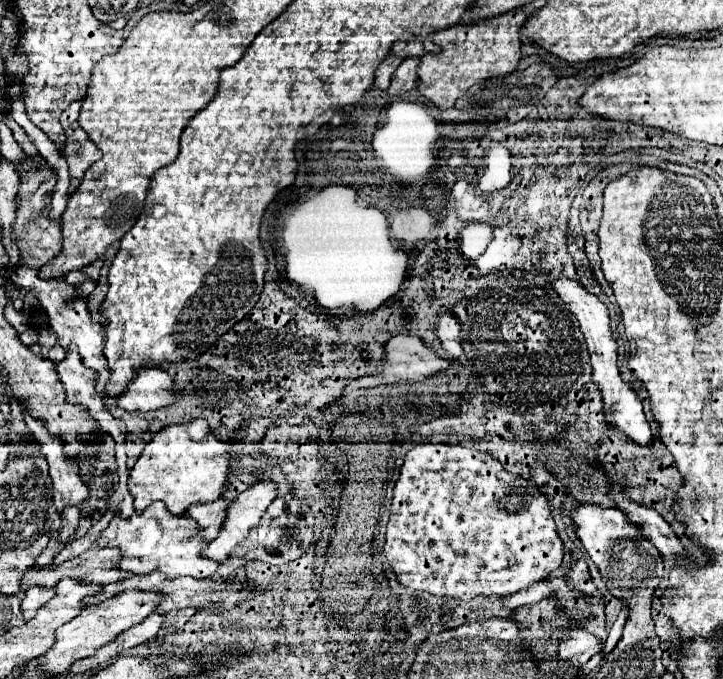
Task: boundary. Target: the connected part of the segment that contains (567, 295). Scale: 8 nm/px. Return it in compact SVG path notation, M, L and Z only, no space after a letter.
M559 277L555 281L555 291L563 299L563 303L569 307L569 311L577 317L581 333L587 341L589 353L591 353L591 367L593 367L593 381L603 393L603 407L609 411L613 425L623 431L627 437L631 437L639 445L649 445L651 443L651 429L643 413L641 399L637 393L621 379L619 369L617 369L617 343L611 337L611 327L609 327L609 309L591 293L587 293L585 287L581 287L577 281L569 281L567 277Z

